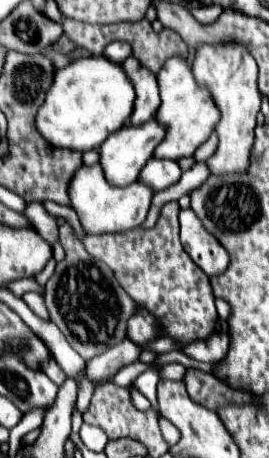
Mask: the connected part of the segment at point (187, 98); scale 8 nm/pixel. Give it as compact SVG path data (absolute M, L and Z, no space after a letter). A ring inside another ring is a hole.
M181 56L169 58L163 64L161 72L157 74L157 80L159 80L159 90L161 90L161 106L157 110L155 120L165 124L167 136L157 146L153 156L169 158L169 160L179 160L183 156L193 156L195 148L199 148L201 142L205 142L209 138L215 124L219 122L219 118L221 118L219 108L215 106L213 98L209 96L209 90L201 88L195 82L189 62L185 58L181 58Z

